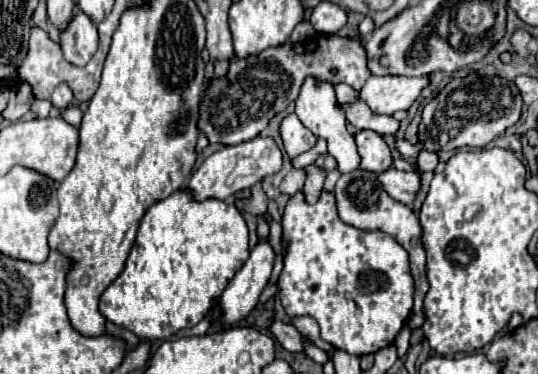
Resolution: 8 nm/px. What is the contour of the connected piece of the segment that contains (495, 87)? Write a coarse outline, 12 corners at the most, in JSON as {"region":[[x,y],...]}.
{"region":[[501,76],[453,78],[423,108],[425,150],[483,148],[521,118]]}

